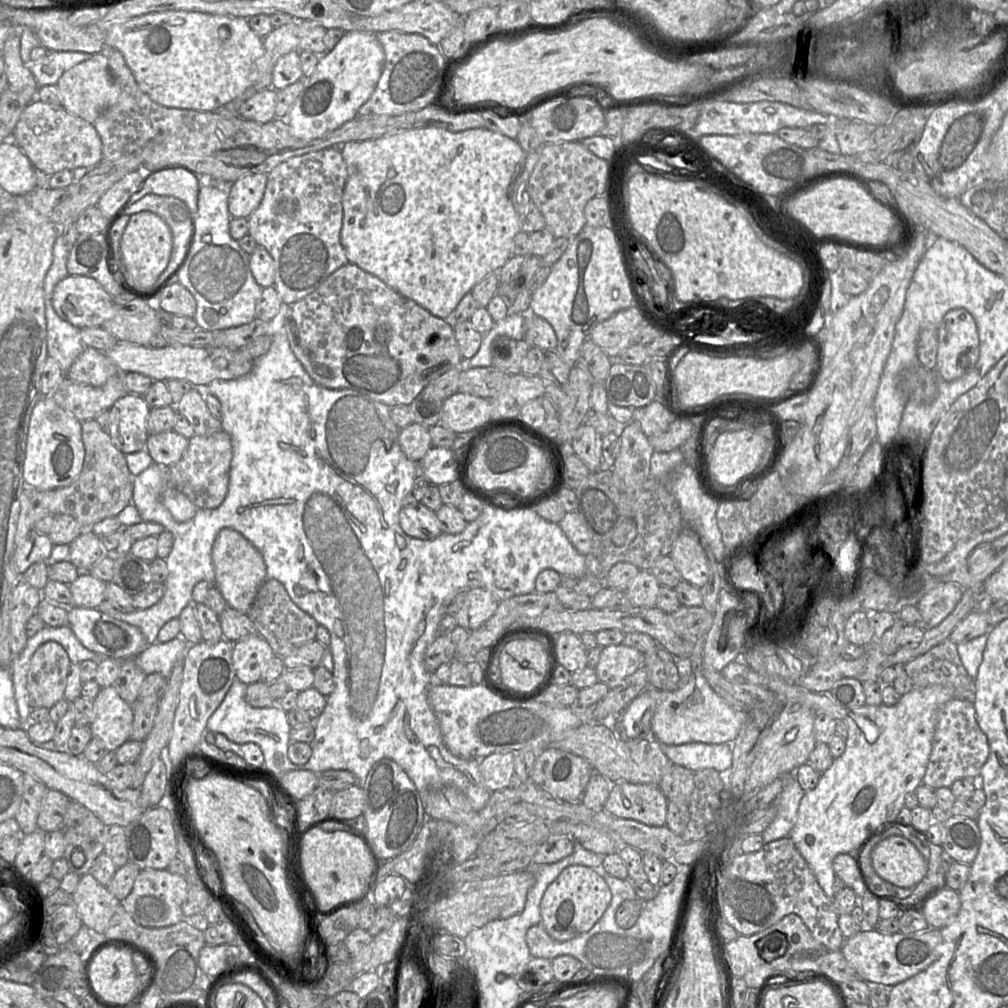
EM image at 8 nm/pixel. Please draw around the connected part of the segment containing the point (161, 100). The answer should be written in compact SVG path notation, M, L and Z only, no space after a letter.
M170 10L164 12L152 12L113 25L106 36L105 45L116 48L122 53L139 88L157 104L176 109L214 111L242 95L252 85L252 69L254 68L255 62L264 55L263 38L251 29L247 19L248 18L212 15L194 11Z

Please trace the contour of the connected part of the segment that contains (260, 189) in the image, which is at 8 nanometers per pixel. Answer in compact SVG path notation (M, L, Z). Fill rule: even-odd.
M246 175L228 187L228 210L231 219L248 218L260 205L266 189L267 175Z

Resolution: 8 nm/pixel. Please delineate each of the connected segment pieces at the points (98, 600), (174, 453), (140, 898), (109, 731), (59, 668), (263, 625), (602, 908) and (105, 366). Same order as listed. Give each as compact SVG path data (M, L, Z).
M81 572L78 578L69 584L73 596L73 605L81 608L97 608L105 600L106 583L90 575Z
M173 430L149 434L145 450L154 464L167 469L181 459L188 446L189 439Z
M141 869L134 881L130 894L121 901L132 919L147 928L162 928L175 925L184 919L182 904L186 899L189 883L185 877L168 870Z
M113 686L101 688L93 704L94 720L89 725L92 737L101 739L108 752L116 751L130 739L133 706L125 702Z
M47 641L36 649L26 677L31 709L50 709L64 698L70 665L66 651L54 641Z
M267 578L263 582L247 616L258 635L269 643L276 656L286 657L305 643L316 639L319 624L291 600L283 584L276 579Z
M571 865L546 889L541 901L541 924L556 941L571 940L592 929L603 916L612 900L605 880L591 867Z
M85 347L65 377L78 383L101 386L117 373L120 373L117 365L105 353L92 347Z

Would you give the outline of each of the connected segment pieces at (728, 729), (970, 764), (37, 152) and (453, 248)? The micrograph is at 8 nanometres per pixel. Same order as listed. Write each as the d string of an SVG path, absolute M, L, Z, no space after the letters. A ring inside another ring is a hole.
M704 639L696 641L689 657L692 663L692 674L685 686L673 692L648 687L648 692L655 701L651 730L656 738L666 745L691 742L732 744L747 721L746 711L736 710L730 706L709 686L703 676L703 652Z
M953 698L946 702L939 711L922 783L932 789L950 788L957 779L979 776L988 757L988 740L977 723L972 700Z
M37 98L22 111L10 140L24 152L35 170L43 176L51 176L62 170L73 171L78 167L92 168L102 159L102 142L93 124L68 113L62 106L51 106Z
M428 127L386 135L375 140L347 142L340 146L347 165L347 180L343 192L343 225L341 244L348 262L376 276L391 289L426 309L432 315L445 319L456 308L460 300L473 287L500 268L513 255L514 236L521 231L519 219L513 206L513 191L520 176L527 153L516 139L493 132L485 127L450 132L445 129Z

